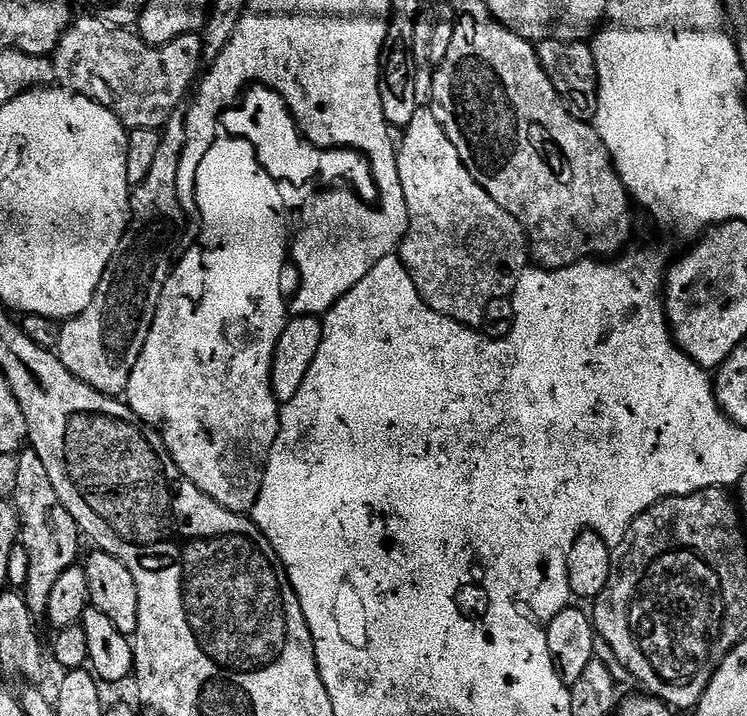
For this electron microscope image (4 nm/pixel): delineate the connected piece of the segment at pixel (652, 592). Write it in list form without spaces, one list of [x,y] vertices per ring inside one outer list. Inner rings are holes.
[[[673,550],[648,567],[642,578],[640,588],[632,600],[630,626],[636,635],[638,646],[650,658],[663,680],[683,682],[699,674],[701,668],[709,663],[712,655],[712,644],[720,635],[720,623],[724,621],[724,598],[720,594],[720,579],[716,570],[704,561],[703,556],[692,550]]]

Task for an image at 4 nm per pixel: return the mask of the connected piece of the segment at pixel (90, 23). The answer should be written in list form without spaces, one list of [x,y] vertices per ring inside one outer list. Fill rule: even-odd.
[[[91,14],[73,19],[54,53],[56,79],[69,92],[76,92],[106,106],[122,121],[125,128],[163,129],[169,118],[177,115],[180,103],[193,91],[201,75],[200,63],[205,63],[204,41],[199,35],[179,36],[168,44],[148,44],[135,31],[109,26]]]

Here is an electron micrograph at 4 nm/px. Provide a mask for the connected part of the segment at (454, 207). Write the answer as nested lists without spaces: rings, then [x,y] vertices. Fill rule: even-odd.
[[[417,107],[414,118],[410,118],[403,136],[404,141],[399,141],[398,144],[396,161],[398,162],[398,174],[402,182],[402,190],[406,194],[406,202],[408,203],[408,232],[398,245],[400,260],[406,266],[410,278],[418,290],[418,294],[434,311],[443,316],[449,316],[451,320],[456,320],[460,324],[469,326],[483,325],[486,306],[490,306],[492,300],[503,300],[511,297],[522,278],[524,269],[529,267],[530,241],[525,236],[524,228],[520,225],[520,221],[514,219],[506,210],[502,210],[502,206],[498,206],[498,202],[494,202],[494,198],[490,198],[488,191],[482,186],[478,186],[478,182],[470,174],[470,170],[466,170],[462,158],[458,158],[458,150],[454,150],[454,142],[450,142],[450,138],[446,138],[446,130],[440,125],[438,118],[434,118],[431,107]]]

